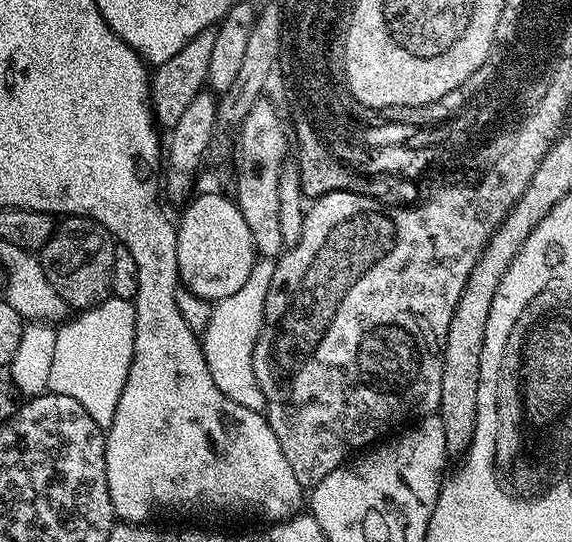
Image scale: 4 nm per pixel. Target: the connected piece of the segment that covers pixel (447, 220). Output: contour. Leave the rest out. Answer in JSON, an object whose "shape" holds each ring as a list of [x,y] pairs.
{"shape":[[[528,155],[519,157],[521,160],[514,157],[500,160],[494,175],[490,176],[485,185],[480,185],[476,191],[472,191],[472,197],[470,193],[458,193],[456,189],[452,189],[452,193],[440,193],[431,204],[424,205],[422,209],[413,209],[412,212],[384,211],[371,201],[356,197],[353,192],[328,193],[324,197],[315,198],[307,206],[302,223],[302,235],[298,243],[285,248],[276,261],[274,279],[270,279],[270,291],[266,291],[264,325],[260,328],[252,352],[254,379],[264,396],[263,412],[268,418],[268,426],[274,431],[278,447],[282,447],[282,455],[286,455],[286,463],[290,463],[290,471],[294,471],[294,479],[298,479],[301,487],[315,487],[322,483],[322,479],[326,479],[326,475],[330,475],[330,471],[334,471],[339,465],[345,464],[350,455],[379,442],[388,435],[383,433],[396,428],[399,430],[421,417],[433,416],[439,410],[442,399],[444,340],[458,299],[466,287],[466,279],[470,271],[474,271],[474,263],[482,255],[488,238],[503,223],[504,215],[516,206],[518,199],[526,191],[538,163],[542,163],[542,159],[536,162],[534,157]]]}

